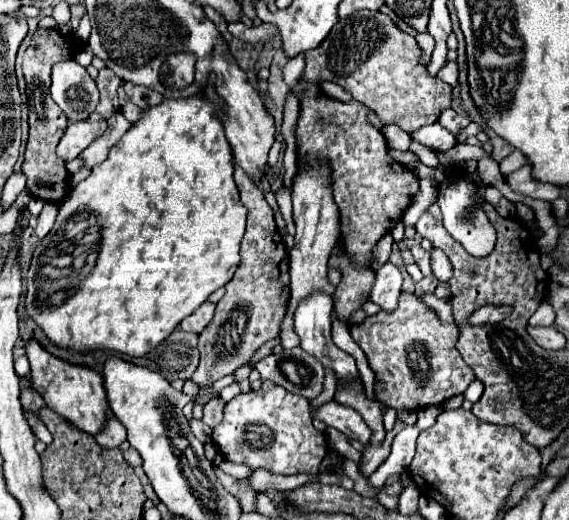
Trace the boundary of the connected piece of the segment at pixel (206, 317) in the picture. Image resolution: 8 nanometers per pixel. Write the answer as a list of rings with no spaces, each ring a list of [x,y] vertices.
[[[206,300],[198,310],[194,310],[188,318],[180,322],[180,328],[200,334],[200,330],[204,330],[204,326],[208,326],[208,322],[212,320],[212,314],[214,314],[214,304]]]

